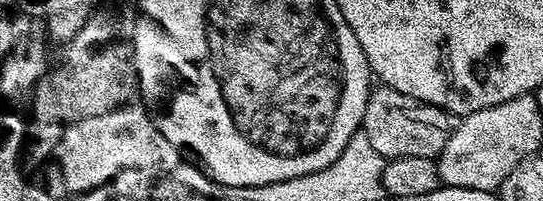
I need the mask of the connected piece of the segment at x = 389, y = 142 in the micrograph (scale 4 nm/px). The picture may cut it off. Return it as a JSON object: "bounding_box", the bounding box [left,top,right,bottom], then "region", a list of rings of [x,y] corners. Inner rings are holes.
{"bounding_box":[361,84,455,160],"region":[[[377,84],[369,91],[361,124],[375,152],[387,160],[407,156],[436,159],[443,152],[447,140],[451,140],[455,118],[448,110],[415,100],[390,86]]]}

